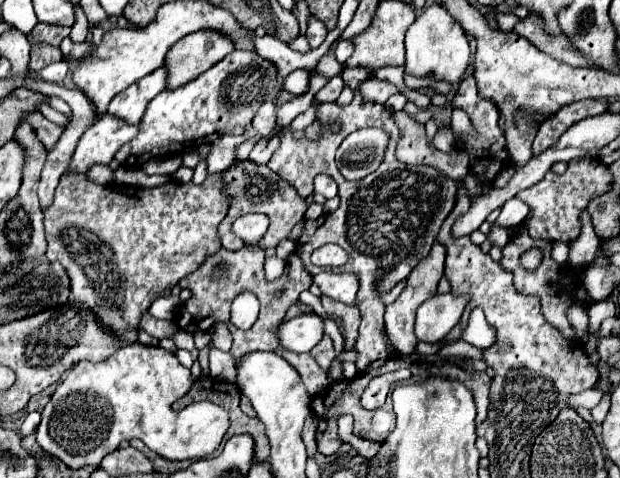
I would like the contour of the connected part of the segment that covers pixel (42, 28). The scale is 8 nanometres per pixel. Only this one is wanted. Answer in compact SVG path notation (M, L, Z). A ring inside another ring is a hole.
M36 24L28 32L28 42L44 42L52 46L59 46L62 40L69 36L71 27L60 26L56 24Z

